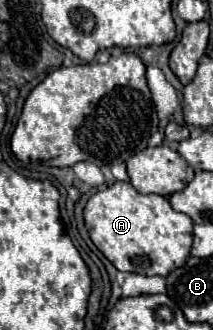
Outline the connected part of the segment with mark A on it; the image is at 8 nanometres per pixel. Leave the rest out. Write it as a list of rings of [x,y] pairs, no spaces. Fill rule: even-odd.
[[[115,182],[95,192],[85,206],[85,226],[93,244],[121,272],[167,276],[185,264],[193,244],[193,220],[175,212],[159,194],[137,192],[131,182]]]

